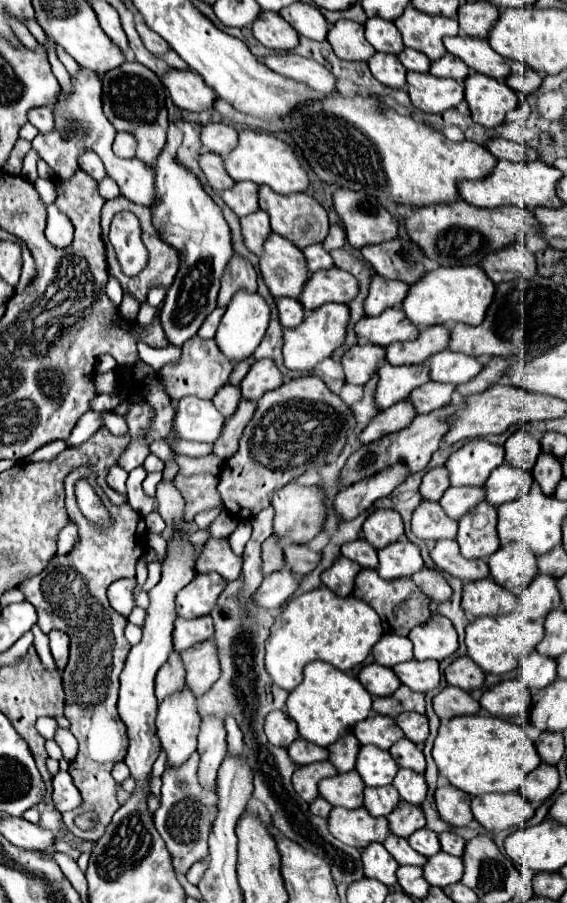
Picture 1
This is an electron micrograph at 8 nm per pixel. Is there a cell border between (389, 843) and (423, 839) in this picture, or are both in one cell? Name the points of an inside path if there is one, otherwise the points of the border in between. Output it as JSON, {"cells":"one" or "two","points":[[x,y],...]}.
{"cells":"two","points":[[407,839],[408,844],[418,854],[427,856],[427,858]]}

